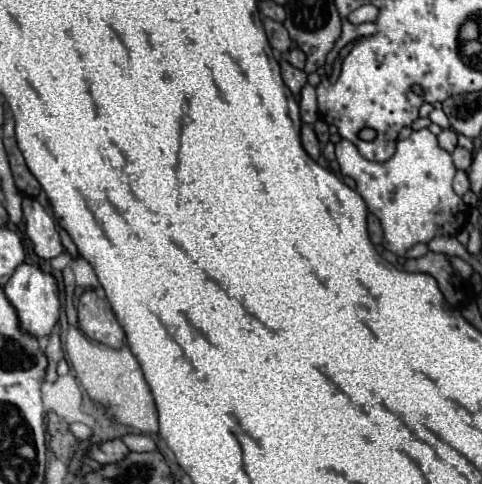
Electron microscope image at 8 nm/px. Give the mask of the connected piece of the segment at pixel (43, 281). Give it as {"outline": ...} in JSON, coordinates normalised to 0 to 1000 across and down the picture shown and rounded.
{"outline":[[[50,541],[29,558],[25,574],[8,591],[8,603],[12,603],[17,620],[29,628],[29,636],[37,640],[37,657],[41,657],[41,669],[50,682],[58,682],[62,690],[75,690],[79,698],[104,690],[104,682],[120,665],[120,649],[124,649],[120,591],[116,591],[116,574],[108,566],[91,562],[87,554],[79,554],[71,545]]]}

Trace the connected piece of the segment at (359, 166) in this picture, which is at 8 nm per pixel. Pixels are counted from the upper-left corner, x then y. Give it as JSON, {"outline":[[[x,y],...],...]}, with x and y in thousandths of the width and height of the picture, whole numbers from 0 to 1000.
{"outline":[[[888,264],[863,269],[851,285],[830,289],[822,318],[801,335],[751,326],[722,289],[697,298],[697,331],[705,355],[739,372],[743,401],[793,463],[797,512],[822,529],[838,529],[867,500],[892,500],[905,483],[934,488],[954,475],[967,446],[967,421],[938,393],[946,347],[938,322],[909,302],[905,281]]]}

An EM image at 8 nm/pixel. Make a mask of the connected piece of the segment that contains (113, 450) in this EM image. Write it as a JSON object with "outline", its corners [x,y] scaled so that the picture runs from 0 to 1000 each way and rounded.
{"outline":[[[228,909],[207,921],[187,926],[187,946],[195,946],[207,959],[245,959],[266,942],[266,921],[253,909]]]}

